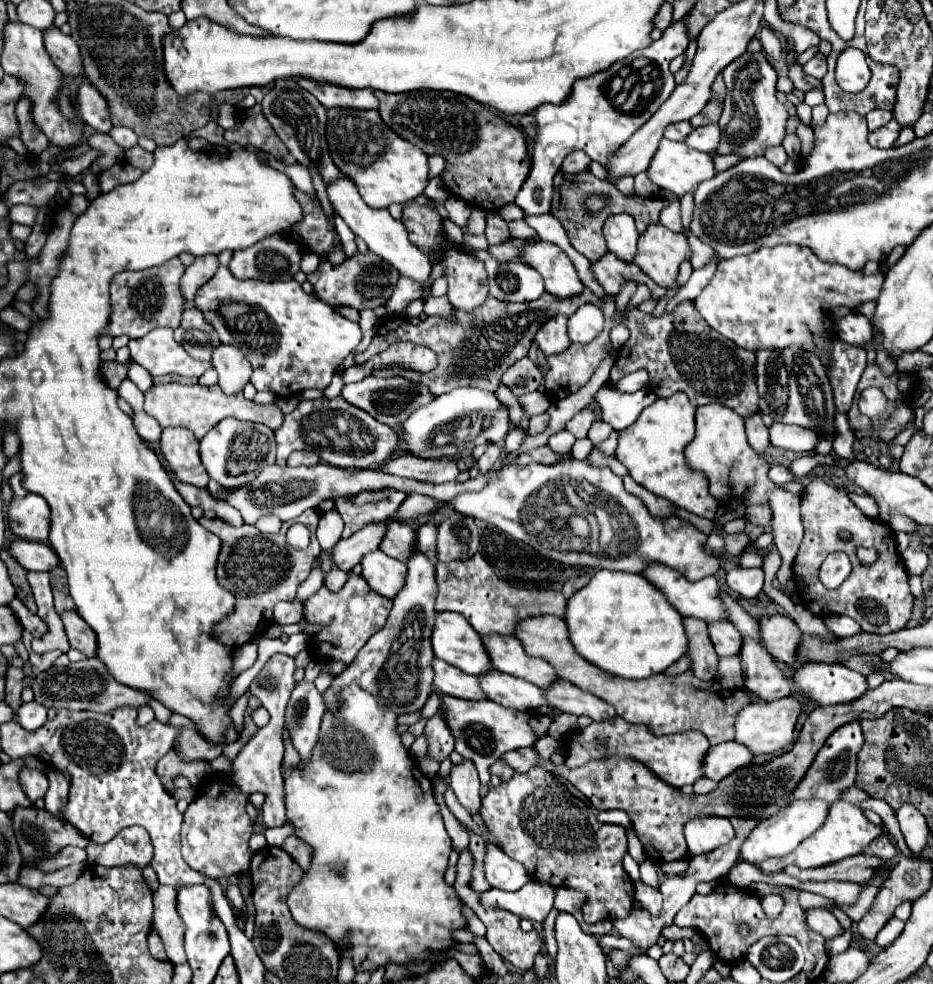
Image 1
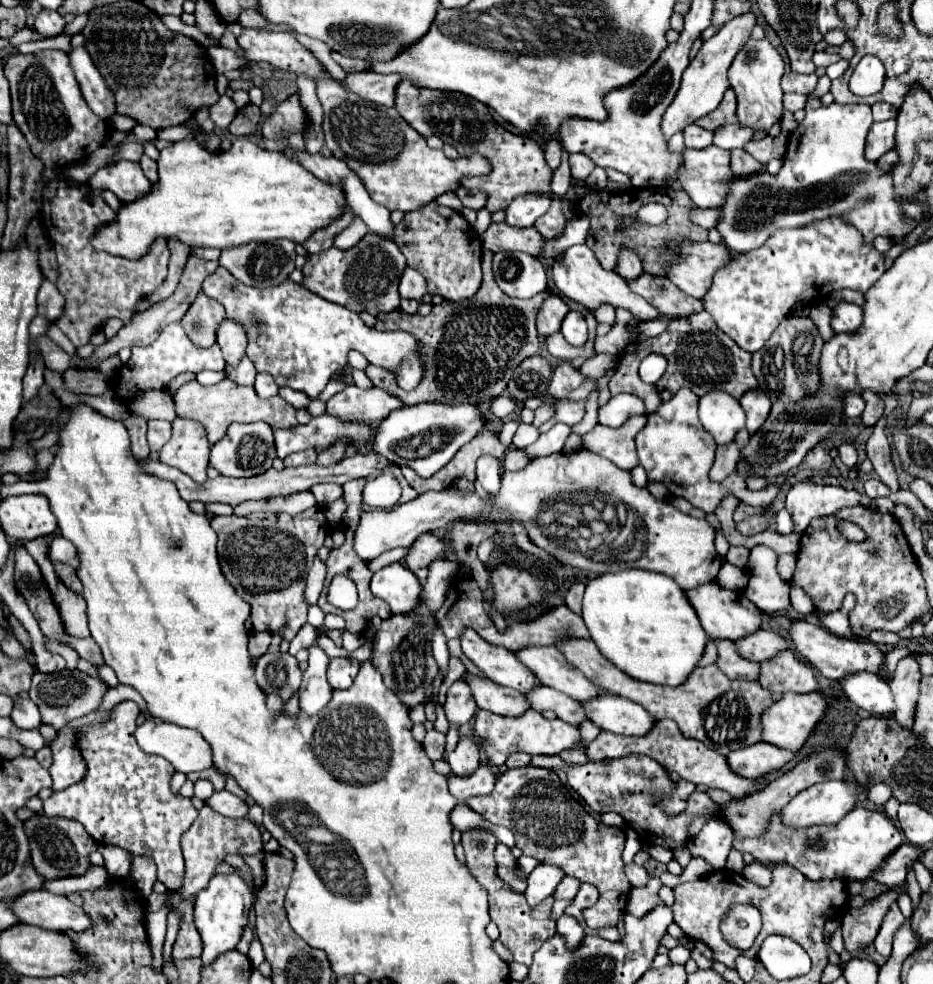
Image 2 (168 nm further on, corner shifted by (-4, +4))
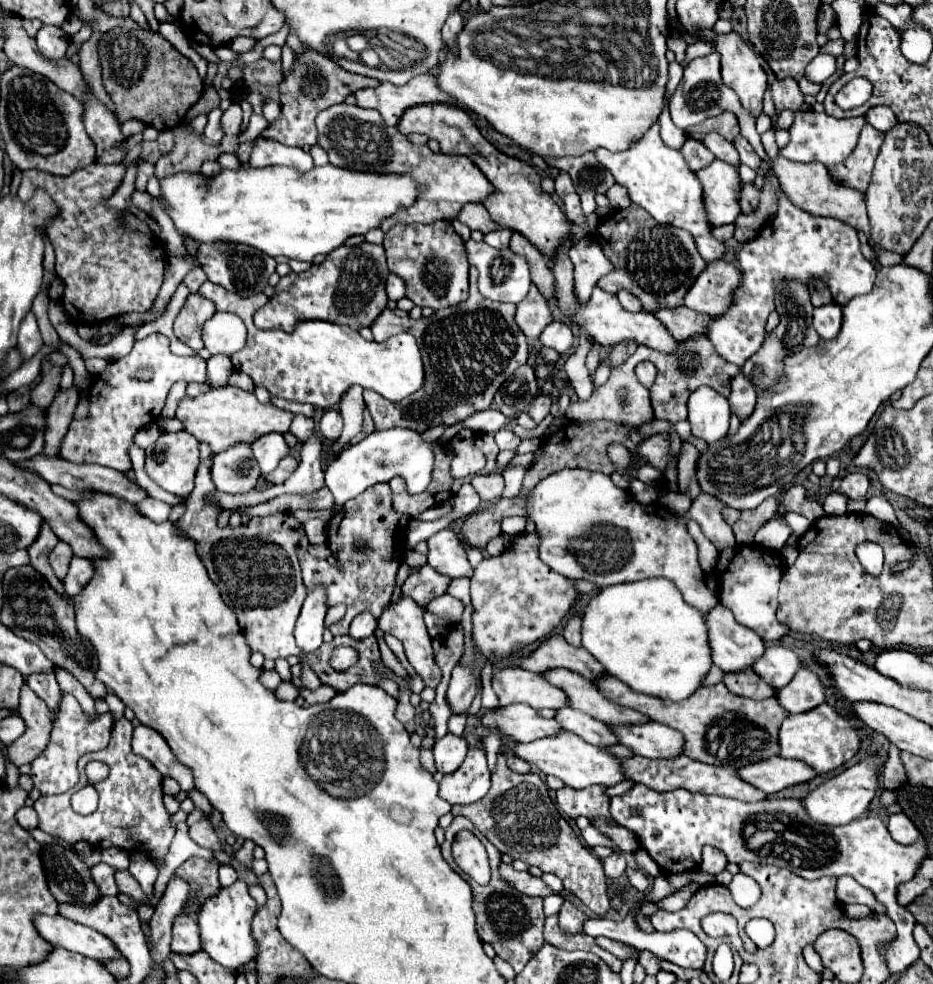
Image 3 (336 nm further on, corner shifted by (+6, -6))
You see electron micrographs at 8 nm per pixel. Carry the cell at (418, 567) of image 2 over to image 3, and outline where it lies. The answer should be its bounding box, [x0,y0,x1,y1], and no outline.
[402,564,450,608]

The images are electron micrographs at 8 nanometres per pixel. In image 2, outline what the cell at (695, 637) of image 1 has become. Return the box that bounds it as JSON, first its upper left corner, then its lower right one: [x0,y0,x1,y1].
[716,640,760,680]

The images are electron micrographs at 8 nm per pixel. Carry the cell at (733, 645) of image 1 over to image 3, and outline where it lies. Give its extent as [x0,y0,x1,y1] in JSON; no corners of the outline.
[752,646,800,688]

